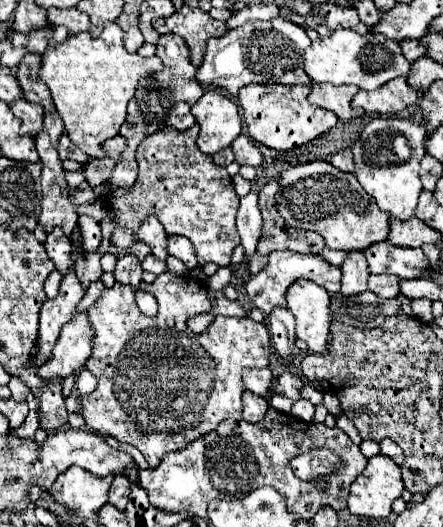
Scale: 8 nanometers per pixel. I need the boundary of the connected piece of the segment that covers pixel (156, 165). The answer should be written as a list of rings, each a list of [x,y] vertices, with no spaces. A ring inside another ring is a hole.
[[[195,124],[189,130],[175,130],[175,128],[161,128],[139,144],[137,148],[137,164],[139,164],[139,176],[129,192],[125,196],[117,196],[113,200],[113,212],[117,214],[117,222],[103,220],[103,242],[95,254],[85,254],[85,260],[81,260],[81,268],[77,268],[77,276],[81,276],[81,282],[85,288],[101,278],[101,264],[99,258],[105,252],[111,252],[115,256],[135,254],[139,260],[144,260],[150,254],[150,248],[141,240],[135,240],[129,248],[117,248],[111,242],[111,236],[117,228],[133,230],[137,232],[137,226],[143,222],[143,218],[149,214],[155,214],[161,224],[165,226],[167,234],[179,234],[191,240],[199,266],[207,262],[215,262],[217,266],[229,266],[231,252],[235,246],[239,246],[239,236],[235,228],[235,214],[239,208],[239,196],[235,194],[231,176],[223,166],[213,164],[211,156],[199,152],[197,148],[197,134],[199,126]]]

